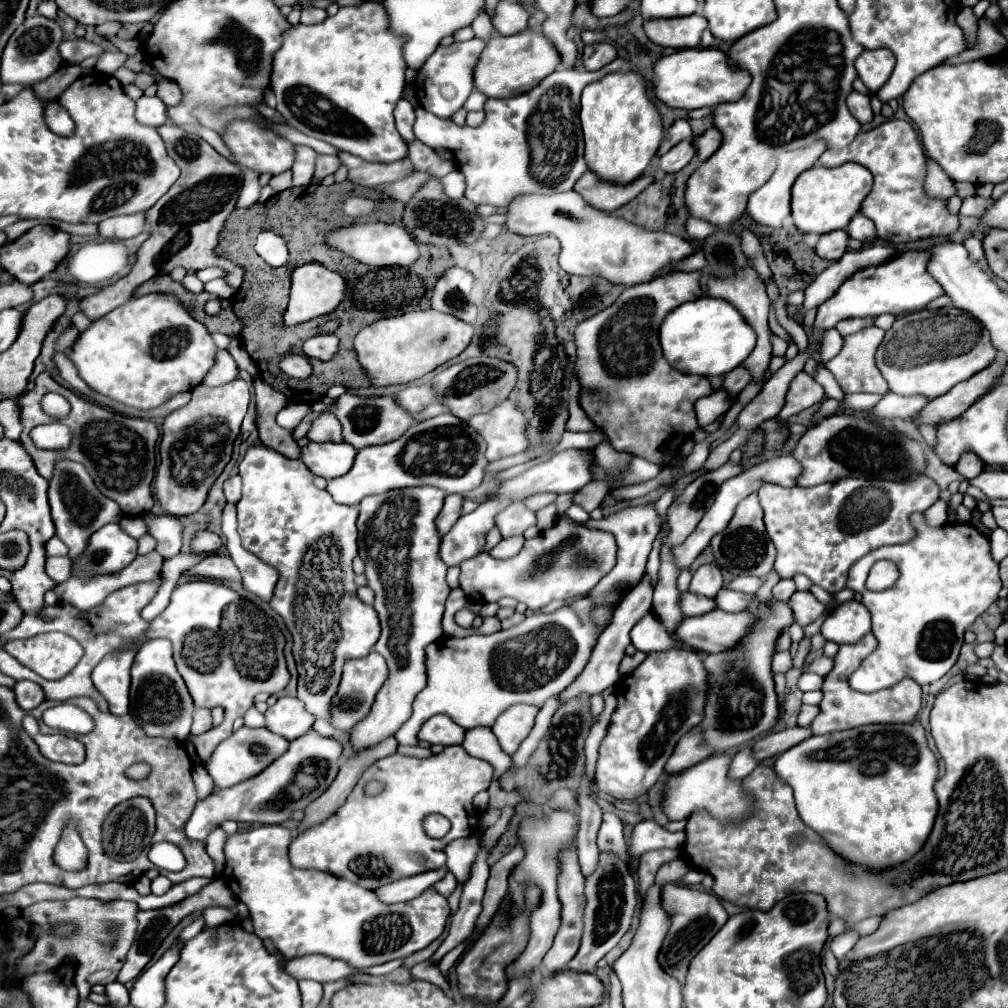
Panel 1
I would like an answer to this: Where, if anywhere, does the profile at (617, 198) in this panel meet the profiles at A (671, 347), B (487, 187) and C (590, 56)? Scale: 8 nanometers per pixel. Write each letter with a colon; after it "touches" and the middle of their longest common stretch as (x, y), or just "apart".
A: apart
B: touches (578, 179)
C: apart

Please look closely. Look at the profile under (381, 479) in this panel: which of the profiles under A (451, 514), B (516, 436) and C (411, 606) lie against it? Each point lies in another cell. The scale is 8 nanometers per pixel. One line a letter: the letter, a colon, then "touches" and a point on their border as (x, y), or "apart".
A: touches (455, 493)
B: touches (483, 439)
C: touches (404, 487)

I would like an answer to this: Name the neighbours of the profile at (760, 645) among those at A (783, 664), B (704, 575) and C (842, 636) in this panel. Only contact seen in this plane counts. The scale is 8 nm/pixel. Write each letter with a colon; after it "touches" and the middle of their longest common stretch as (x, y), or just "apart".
A: touches (770, 664)
B: apart
C: apart

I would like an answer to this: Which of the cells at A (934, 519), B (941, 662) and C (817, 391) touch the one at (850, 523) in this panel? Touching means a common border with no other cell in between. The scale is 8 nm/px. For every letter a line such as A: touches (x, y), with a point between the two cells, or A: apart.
A: touches (930, 506)
B: touches (887, 545)
C: apart

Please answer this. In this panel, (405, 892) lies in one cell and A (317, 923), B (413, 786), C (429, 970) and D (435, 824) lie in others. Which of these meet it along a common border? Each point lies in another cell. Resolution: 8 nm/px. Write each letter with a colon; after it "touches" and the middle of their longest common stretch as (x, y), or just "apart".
A: touches (401, 902)
B: touches (409, 876)
C: apart
D: apart

